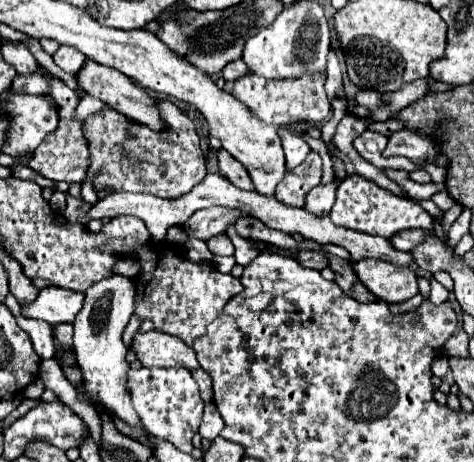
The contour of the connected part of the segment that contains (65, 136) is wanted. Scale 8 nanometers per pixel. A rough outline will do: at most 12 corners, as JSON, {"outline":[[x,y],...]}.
{"outline":[[44,69],[60,124],[30,168],[50,180],[82,182],[88,144],[74,118],[74,90]]}

